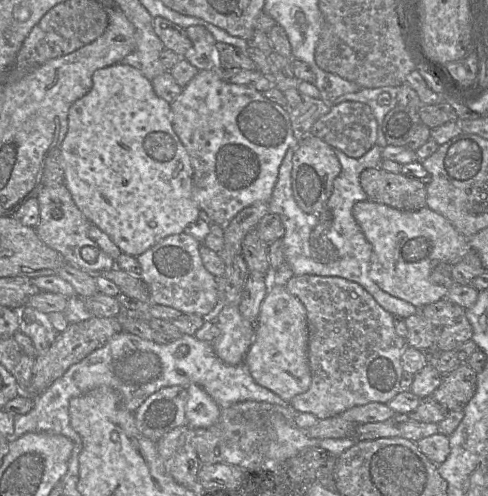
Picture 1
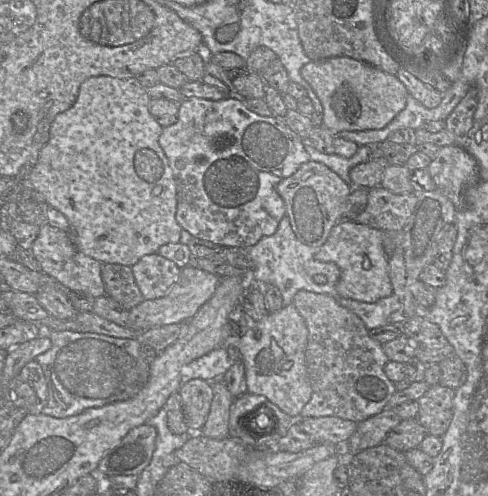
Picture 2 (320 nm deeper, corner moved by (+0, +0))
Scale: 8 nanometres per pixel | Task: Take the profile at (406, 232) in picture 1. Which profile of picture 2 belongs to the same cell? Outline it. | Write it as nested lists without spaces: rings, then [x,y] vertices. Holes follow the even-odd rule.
[[[342,220],[332,229],[325,244],[319,248],[315,259],[335,263],[340,269],[340,278],[336,285],[340,297],[372,303],[393,294],[383,233],[354,220]]]

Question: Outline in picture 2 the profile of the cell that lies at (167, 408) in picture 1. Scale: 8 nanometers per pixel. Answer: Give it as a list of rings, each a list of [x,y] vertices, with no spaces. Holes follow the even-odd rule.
[[[149,424],[131,429],[106,452],[97,468],[107,477],[140,475],[149,465],[156,446],[157,431]]]

